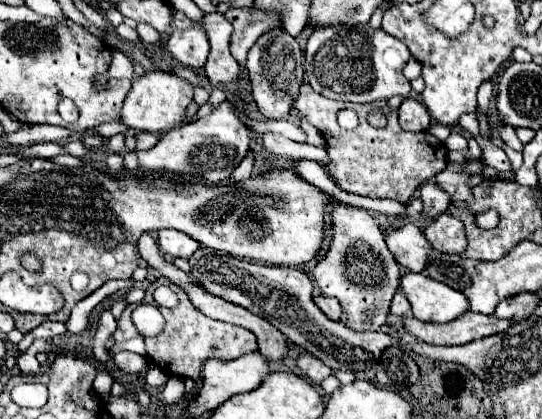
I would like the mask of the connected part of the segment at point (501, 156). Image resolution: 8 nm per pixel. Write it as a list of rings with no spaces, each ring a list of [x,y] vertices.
[[[475,136],[475,140],[479,142],[479,146],[483,150],[483,156],[485,156],[485,162],[489,166],[493,166],[497,170],[503,170],[503,172],[509,172],[511,170],[511,162],[509,162],[507,154],[501,148],[493,146],[491,140],[489,138],[483,138],[483,136]]]

